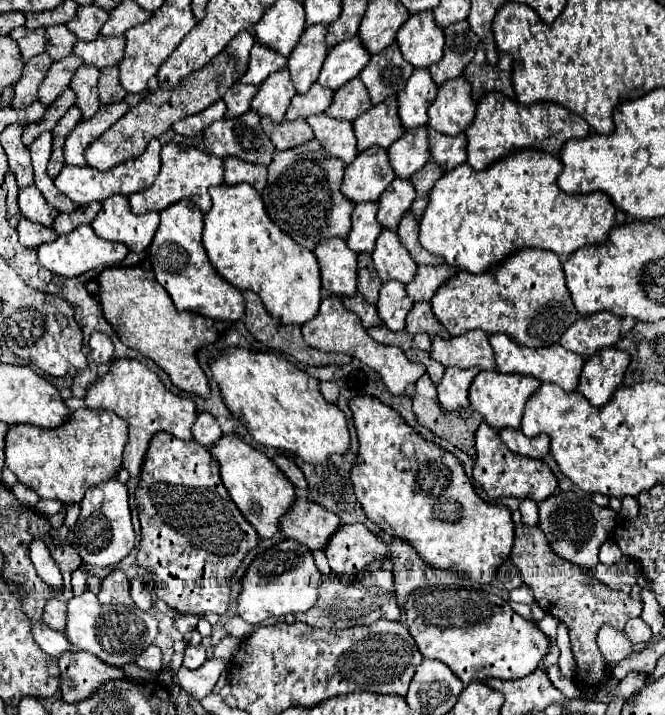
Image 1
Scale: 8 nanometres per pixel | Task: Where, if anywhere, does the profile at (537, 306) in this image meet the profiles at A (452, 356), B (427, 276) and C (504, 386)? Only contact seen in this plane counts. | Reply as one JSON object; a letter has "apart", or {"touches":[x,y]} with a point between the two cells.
{"A":{"touches":[471,330]},"B":{"touches":[443,283]},"C":"apart"}

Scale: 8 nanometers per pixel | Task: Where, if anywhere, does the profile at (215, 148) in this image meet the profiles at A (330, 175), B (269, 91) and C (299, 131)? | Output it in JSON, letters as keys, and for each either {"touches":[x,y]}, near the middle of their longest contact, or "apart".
{"A":{"touches":[272,158]},"B":{"touches":[255,112]},"C":{"touches":[266,134]}}

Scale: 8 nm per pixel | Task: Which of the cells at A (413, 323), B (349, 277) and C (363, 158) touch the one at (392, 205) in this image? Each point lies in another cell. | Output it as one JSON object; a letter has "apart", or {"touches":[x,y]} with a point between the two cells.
{"A":"apart","B":"apart","C":{"touches":[385,188]}}

